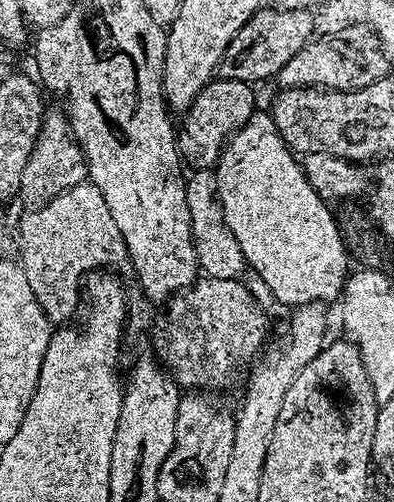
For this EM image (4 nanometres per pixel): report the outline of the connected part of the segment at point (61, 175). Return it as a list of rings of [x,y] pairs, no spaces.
[[[61,111],[46,112],[45,118],[41,120],[41,130],[35,147],[27,159],[27,167],[23,167],[19,197],[26,201],[26,206],[40,207],[63,195],[63,191],[86,184],[88,175],[89,168],[81,146],[69,131],[69,118]]]

